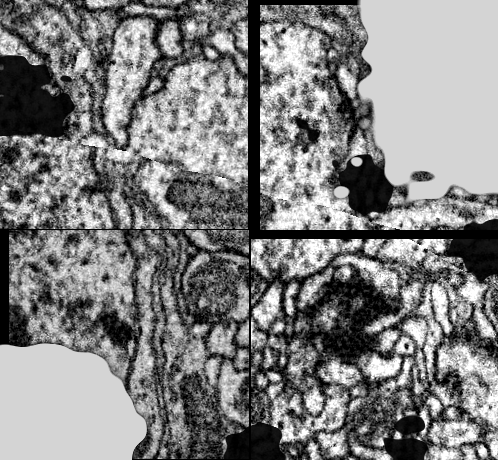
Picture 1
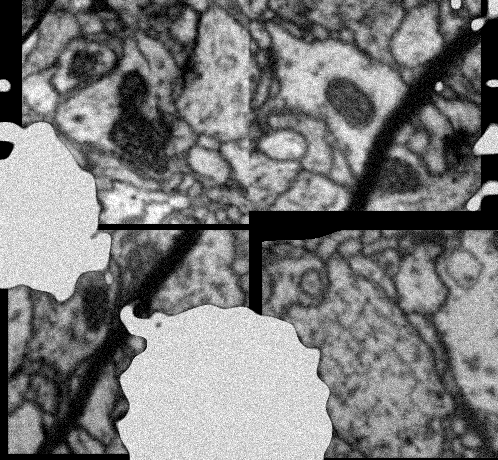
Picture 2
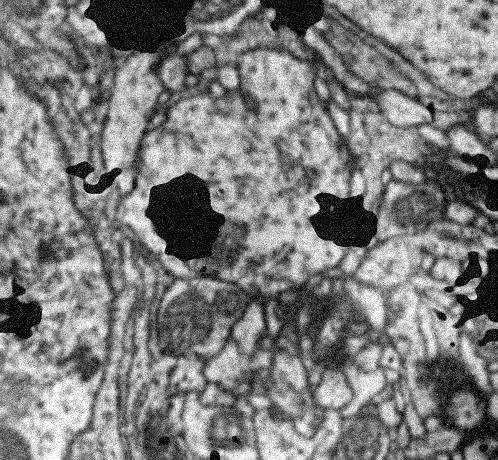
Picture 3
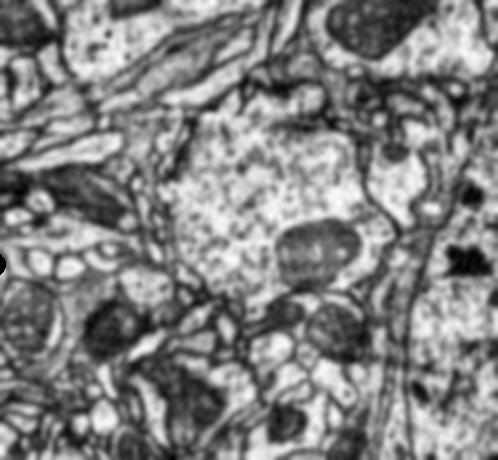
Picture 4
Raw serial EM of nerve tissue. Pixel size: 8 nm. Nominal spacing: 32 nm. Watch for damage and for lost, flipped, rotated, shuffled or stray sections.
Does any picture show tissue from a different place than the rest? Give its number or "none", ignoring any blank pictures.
2

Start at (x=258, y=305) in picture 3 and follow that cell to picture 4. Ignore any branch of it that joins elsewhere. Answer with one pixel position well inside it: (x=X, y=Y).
(x=270, y=349)

